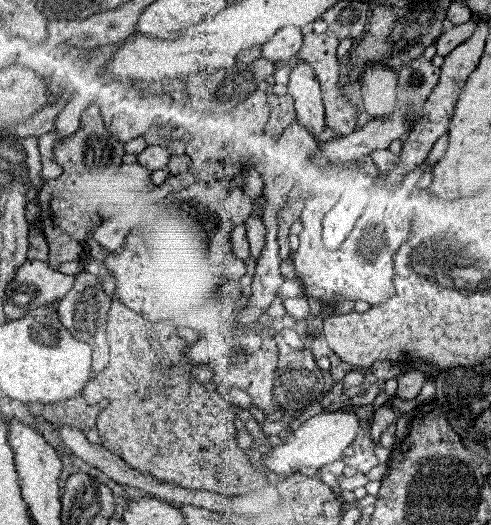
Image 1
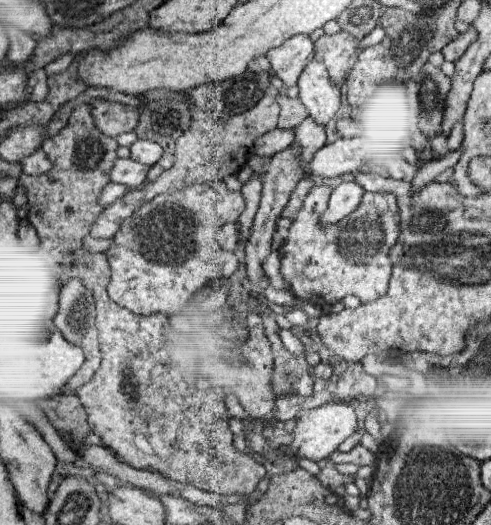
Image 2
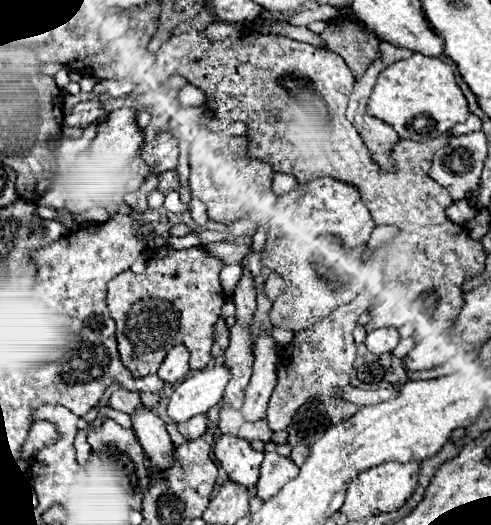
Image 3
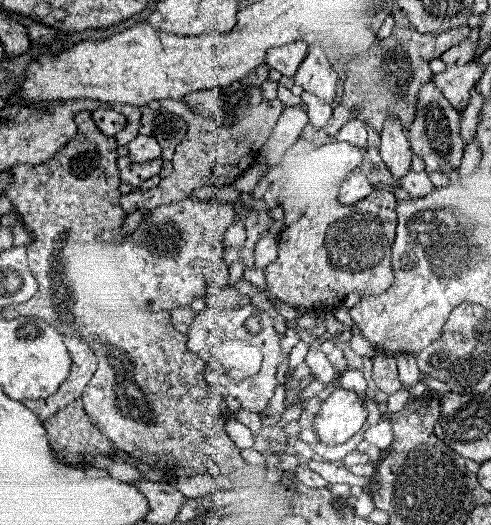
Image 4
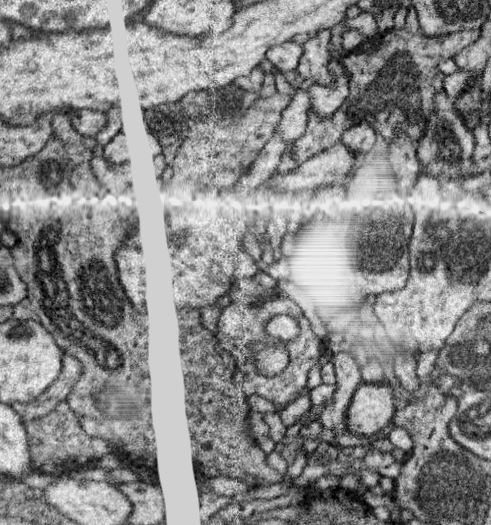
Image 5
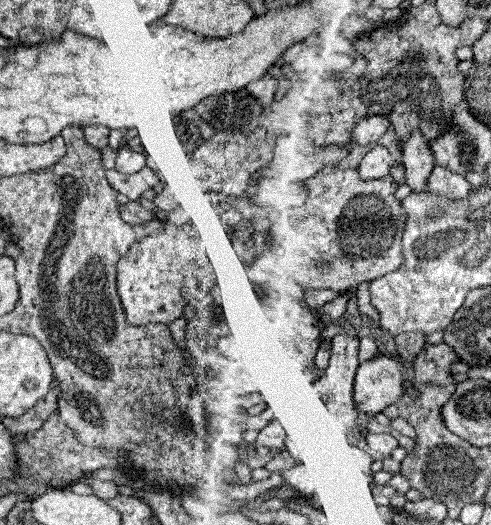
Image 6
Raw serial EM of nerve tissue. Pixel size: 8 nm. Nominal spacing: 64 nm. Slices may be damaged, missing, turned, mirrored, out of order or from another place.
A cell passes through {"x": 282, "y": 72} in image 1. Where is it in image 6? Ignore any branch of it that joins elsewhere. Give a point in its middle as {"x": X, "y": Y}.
{"x": 301, "y": 58}

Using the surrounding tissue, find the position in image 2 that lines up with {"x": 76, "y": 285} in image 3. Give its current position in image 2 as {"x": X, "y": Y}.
{"x": 416, "y": 302}

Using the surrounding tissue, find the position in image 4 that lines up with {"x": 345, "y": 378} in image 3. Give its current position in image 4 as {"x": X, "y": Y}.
{"x": 192, "y": 127}

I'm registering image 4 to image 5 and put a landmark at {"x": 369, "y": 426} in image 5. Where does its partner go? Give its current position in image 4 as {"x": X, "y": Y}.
{"x": 348, "y": 427}

